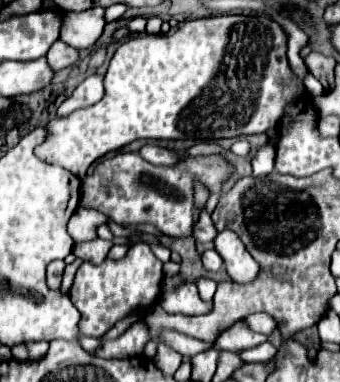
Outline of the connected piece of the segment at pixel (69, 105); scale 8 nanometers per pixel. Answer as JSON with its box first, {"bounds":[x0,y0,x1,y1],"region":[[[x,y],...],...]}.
{"bounds":[57,74,103,116],"region":[[[91,74],[87,76],[73,92],[73,96],[69,100],[65,100],[59,110],[57,110],[57,116],[67,116],[75,110],[81,110],[81,108],[87,108],[87,106],[93,106],[95,102],[99,102],[103,98],[103,76],[99,74]]]}

